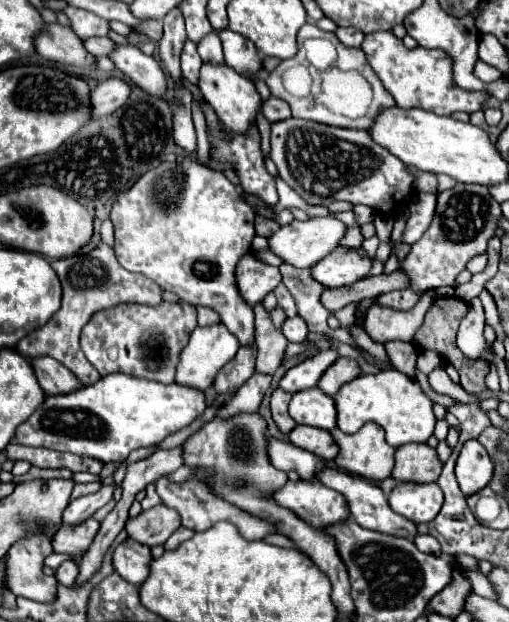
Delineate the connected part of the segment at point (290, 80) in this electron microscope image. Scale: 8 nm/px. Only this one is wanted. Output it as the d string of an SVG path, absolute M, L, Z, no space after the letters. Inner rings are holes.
M310 23L298 31L297 45L296 55L288 61L282 61L266 79L272 95L288 101L292 117L332 127L368 130L380 111L396 107L396 101L372 71L360 47L344 47L334 33L322 31ZM315 50L323 54L323 61L310 61L309 54Z

